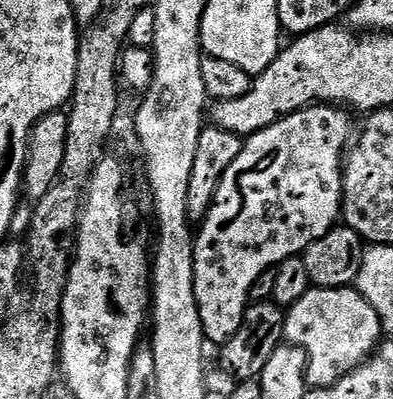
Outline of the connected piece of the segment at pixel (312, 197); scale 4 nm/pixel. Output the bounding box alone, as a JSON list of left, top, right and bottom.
[193,104,352,348]

